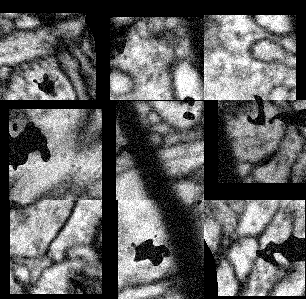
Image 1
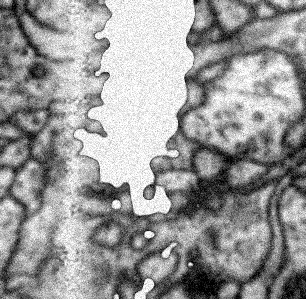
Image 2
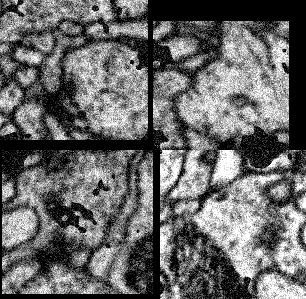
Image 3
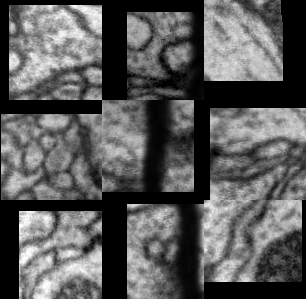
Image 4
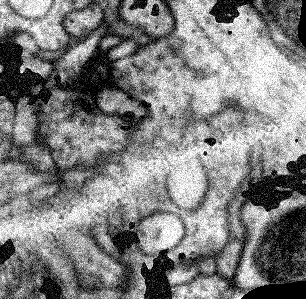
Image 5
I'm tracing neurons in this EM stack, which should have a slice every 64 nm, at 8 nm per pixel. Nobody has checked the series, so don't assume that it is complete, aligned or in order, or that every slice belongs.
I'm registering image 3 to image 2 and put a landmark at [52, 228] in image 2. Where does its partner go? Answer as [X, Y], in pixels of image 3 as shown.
[217, 164]

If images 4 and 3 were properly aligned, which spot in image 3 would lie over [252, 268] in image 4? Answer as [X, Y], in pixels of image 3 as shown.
[115, 260]

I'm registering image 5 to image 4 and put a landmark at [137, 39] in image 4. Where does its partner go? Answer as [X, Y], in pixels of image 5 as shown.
[34, 10]

